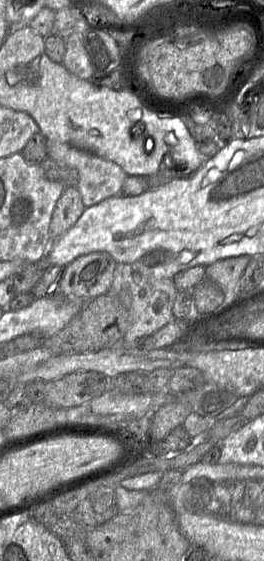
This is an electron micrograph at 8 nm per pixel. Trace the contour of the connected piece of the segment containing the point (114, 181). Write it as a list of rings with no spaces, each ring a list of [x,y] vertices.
[[[46,139],[46,142],[48,157],[77,170],[77,188],[85,207],[119,195],[126,178],[130,177],[113,161],[56,140]]]

